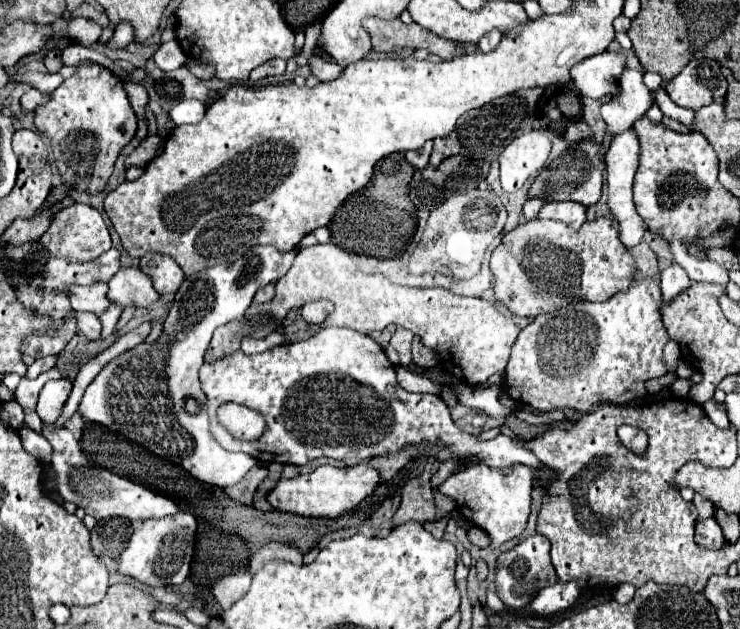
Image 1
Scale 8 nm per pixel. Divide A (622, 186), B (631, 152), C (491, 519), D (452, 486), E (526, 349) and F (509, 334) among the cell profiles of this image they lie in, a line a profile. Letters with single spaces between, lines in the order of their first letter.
A B
C D
E
F

